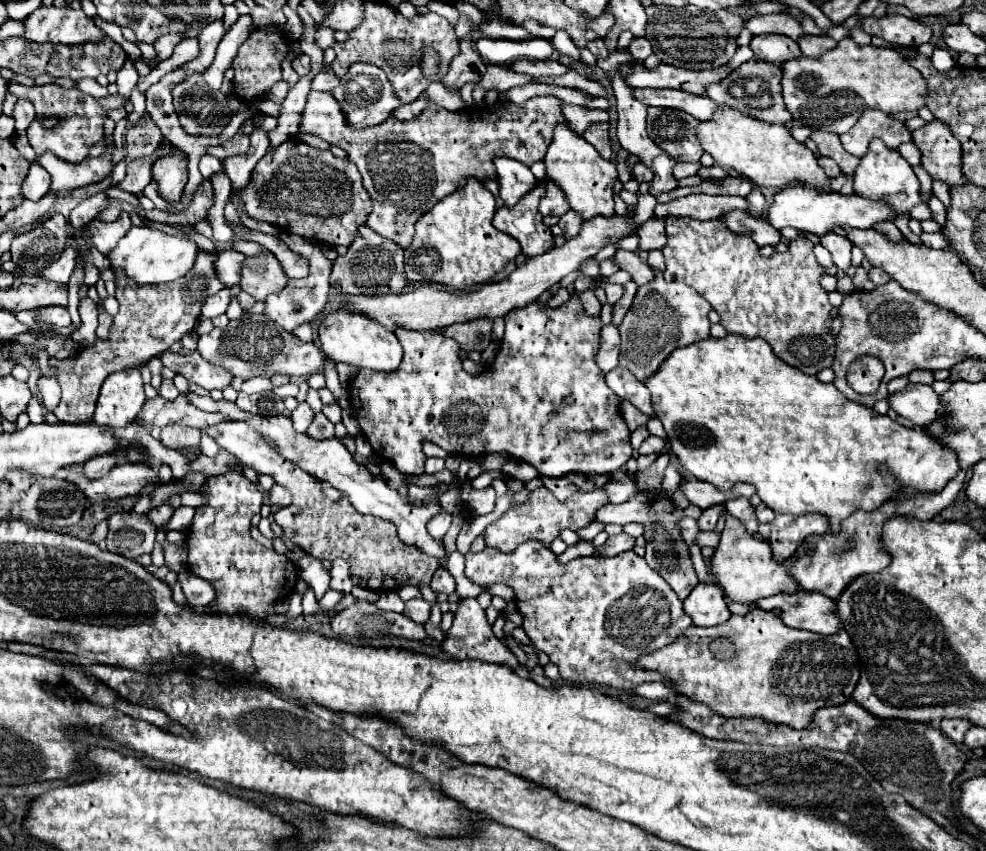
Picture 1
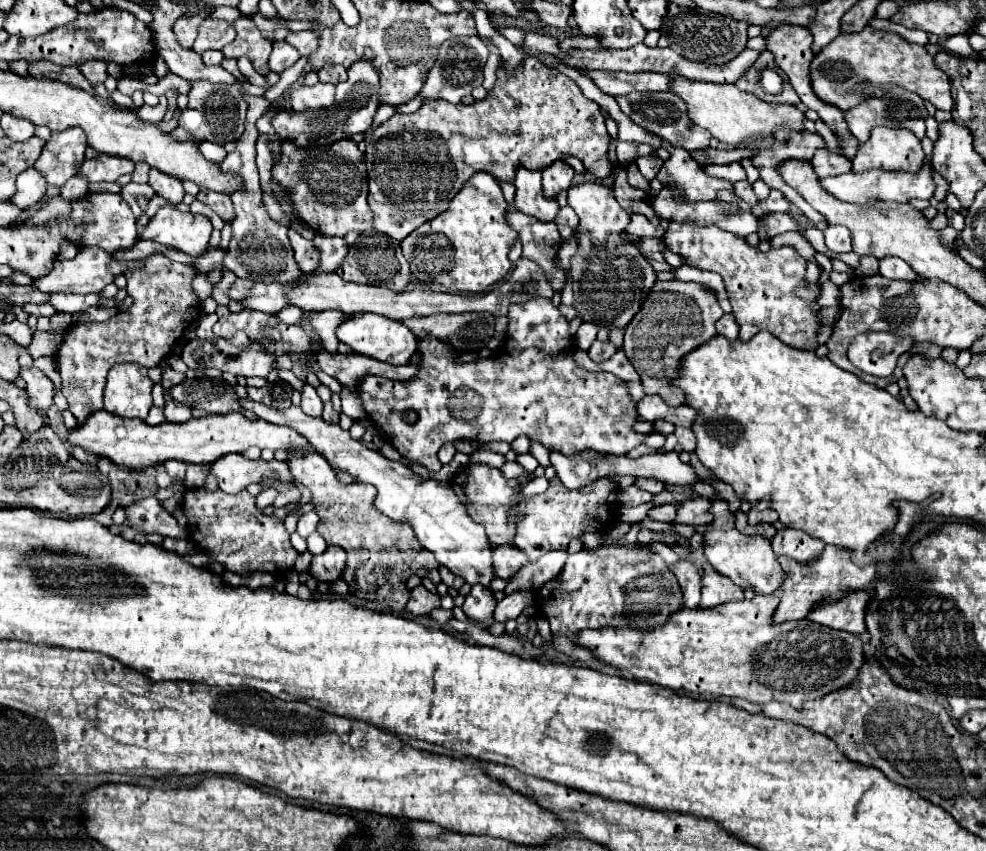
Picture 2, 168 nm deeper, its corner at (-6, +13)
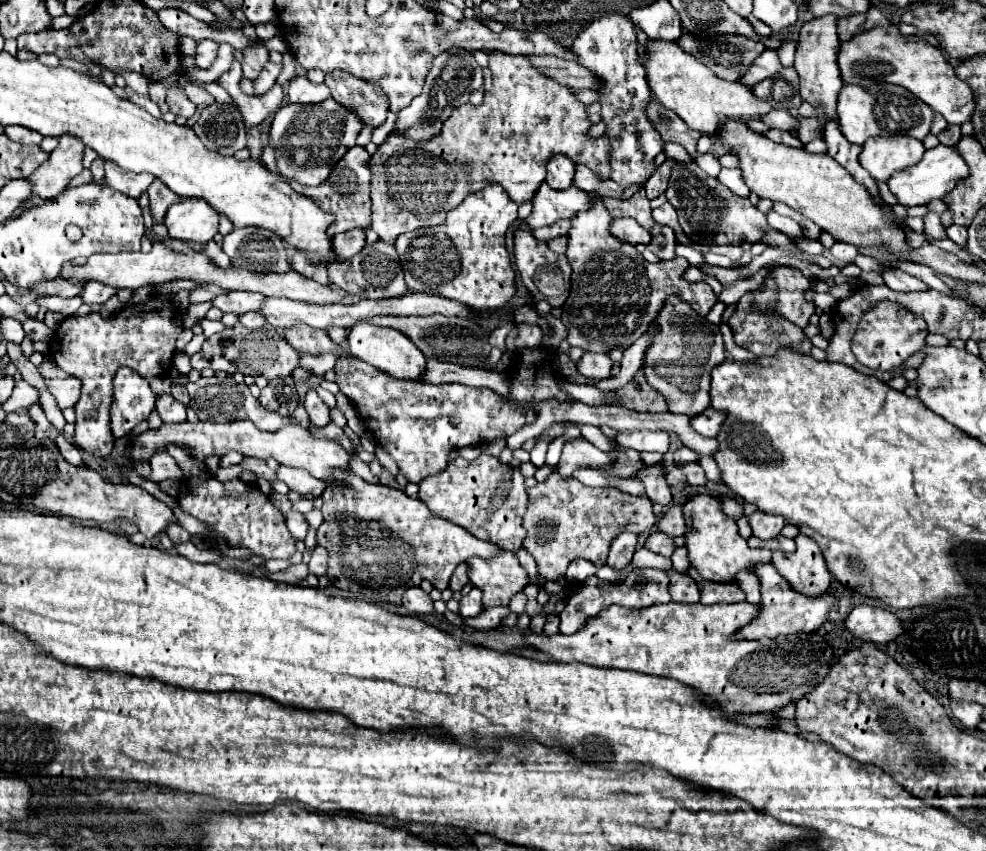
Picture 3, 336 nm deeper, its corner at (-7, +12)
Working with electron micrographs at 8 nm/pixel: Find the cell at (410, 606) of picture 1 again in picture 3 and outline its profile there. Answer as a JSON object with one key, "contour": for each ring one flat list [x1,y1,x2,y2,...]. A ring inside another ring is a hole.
{"contour":[[410,587,410,589,402,595,402,605,404,605,406,611,410,611,410,613,418,613,418,615,434,613,432,599,430,599,430,595,428,595,422,587]]}

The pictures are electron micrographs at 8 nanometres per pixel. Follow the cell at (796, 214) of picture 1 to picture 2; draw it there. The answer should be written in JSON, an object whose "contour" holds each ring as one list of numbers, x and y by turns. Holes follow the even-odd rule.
{"contour":[[925,158,919,174,903,174,903,172,887,172,887,170,871,170,867,174,855,174,855,172,847,172,841,176,833,176,833,178,823,178,821,180,823,188,827,192,831,192,835,198,845,200,845,202,853,202,853,204,871,204,875,200,889,200,889,202,899,202,905,204,911,198,931,198,935,192,935,182,933,182,933,166,931,160]]}

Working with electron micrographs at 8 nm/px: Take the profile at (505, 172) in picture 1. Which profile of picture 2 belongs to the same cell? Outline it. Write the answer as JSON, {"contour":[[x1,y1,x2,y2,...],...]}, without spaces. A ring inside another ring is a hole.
{"contour":[[519,168,515,178,515,208,541,222,551,222,559,212,557,198,545,198,541,190,541,170]]}

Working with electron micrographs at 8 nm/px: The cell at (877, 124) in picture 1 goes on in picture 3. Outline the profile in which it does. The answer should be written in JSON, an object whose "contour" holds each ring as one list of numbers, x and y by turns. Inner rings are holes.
{"contour":[[856,85,842,87,838,95,838,121,840,131,852,143,862,145,872,135,912,135,916,139,924,139,930,133,930,125,934,119,934,111,920,101,916,95,898,85,876,85,868,91]]}

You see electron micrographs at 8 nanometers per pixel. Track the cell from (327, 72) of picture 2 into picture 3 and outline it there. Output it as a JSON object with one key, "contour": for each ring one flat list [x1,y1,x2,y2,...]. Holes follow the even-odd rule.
{"contour":[[332,71,326,75,326,85,332,89,332,99,352,107,360,119,364,119,364,125,378,127,386,121,388,105,380,91,376,91,370,83,364,83,346,71]]}

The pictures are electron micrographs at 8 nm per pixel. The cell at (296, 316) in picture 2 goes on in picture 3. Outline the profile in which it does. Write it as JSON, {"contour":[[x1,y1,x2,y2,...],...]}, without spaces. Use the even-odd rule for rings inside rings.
{"contour":[[246,313,246,315,240,317,240,323,248,329,262,329,262,327,268,325,268,321,262,313]]}

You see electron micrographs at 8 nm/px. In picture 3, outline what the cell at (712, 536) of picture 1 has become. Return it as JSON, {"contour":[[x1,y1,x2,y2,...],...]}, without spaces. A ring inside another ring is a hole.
{"contour":[[654,531,646,537,644,541,644,547,658,553,658,555,664,555,664,557,672,557,676,545,674,545,674,537,666,535,666,533,660,533,660,531]]}

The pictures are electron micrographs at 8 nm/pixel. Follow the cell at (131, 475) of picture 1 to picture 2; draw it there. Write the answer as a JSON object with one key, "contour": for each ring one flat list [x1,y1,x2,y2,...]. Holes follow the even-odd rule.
{"contour":[[229,454,219,458,215,464,209,464,209,474,217,476,221,490,225,492,239,492,247,488,251,482,261,482,269,478,271,482,279,484,295,484,295,478,287,466,287,462,279,460,247,460,241,454]]}

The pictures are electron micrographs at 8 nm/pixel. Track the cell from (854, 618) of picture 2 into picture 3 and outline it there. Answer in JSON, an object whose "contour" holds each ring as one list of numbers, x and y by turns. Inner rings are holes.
{"contour":[[866,603,856,605,848,613,848,617,844,619,844,627,856,639,870,643,888,643,904,633,904,627,894,613,890,613,884,607,866,605]]}

